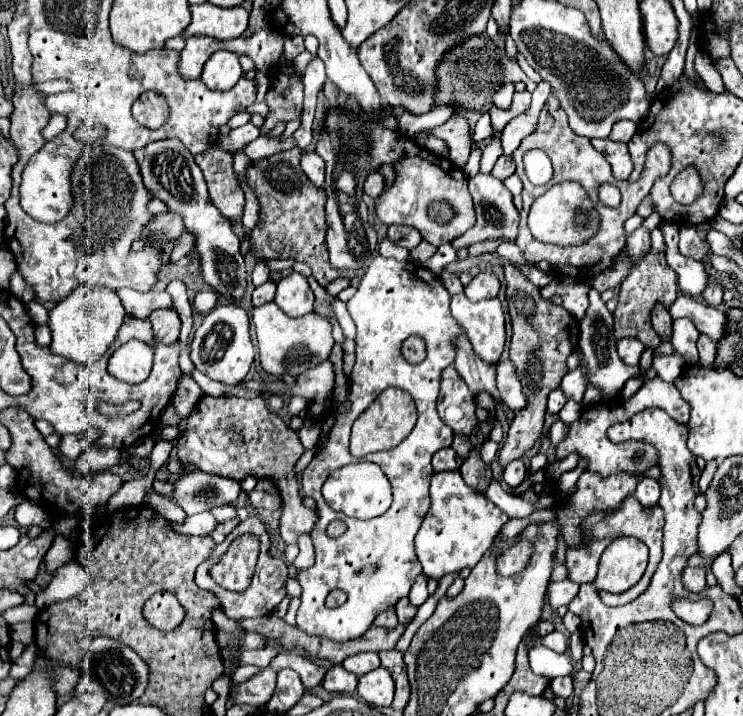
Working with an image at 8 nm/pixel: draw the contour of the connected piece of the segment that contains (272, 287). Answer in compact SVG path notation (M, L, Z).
M268 280L266 284L262 284L262 286L258 286L258 288L254 290L254 294L252 294L252 304L254 304L254 306L262 306L262 304L266 304L266 302L272 302L272 300L274 300L274 294L276 294L276 282Z

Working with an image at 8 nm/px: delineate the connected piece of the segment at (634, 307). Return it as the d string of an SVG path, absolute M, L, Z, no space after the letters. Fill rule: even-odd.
M656 228L652 232L650 252L640 262L634 264L628 278L620 284L620 300L618 300L618 308L614 312L616 340L620 340L624 336L632 336L632 338L638 338L646 348L656 348L660 344L660 336L652 328L650 310L654 308L656 302L664 302L664 304L670 306L676 300L676 296L678 296L676 274L666 264L666 244L662 240L662 230Z

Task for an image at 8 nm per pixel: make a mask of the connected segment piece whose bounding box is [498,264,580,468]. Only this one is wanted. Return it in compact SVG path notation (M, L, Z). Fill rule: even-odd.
M512 264L504 266L506 278L506 300L508 312L512 318L512 340L510 340L510 360L516 366L518 378L522 380L524 394L528 398L528 406L516 412L516 418L510 424L508 438L498 452L498 464L504 468L516 458L522 458L526 450L532 448L536 438L544 426L546 414L546 398L548 394L560 386L562 376L568 372L566 358L578 346L578 320L570 316L562 306L554 306L552 302L540 296L540 288L536 288L526 276Z

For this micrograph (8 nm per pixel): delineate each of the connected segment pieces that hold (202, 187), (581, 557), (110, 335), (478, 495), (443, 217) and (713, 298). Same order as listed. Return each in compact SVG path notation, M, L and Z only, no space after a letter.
M158 140L148 144L146 148L134 150L134 156L140 164L144 184L148 190L164 200L172 212L180 212L184 218L184 228L196 236L196 252L200 256L202 266L202 280L208 282L216 292L228 298L242 298L246 288L246 272L244 272L244 256L240 252L240 240L232 232L230 222L212 206L206 190L206 182L202 170L194 162L190 150L180 142L166 142Z
M626 498L622 502L622 506L610 514L604 514L604 512L596 512L594 516L590 514L584 522L584 528L586 528L586 540L580 548L570 548L568 550L568 556L566 556L566 568L568 568L568 578L572 582L578 582L578 584L588 584L588 582L594 582L596 580L596 570L598 570L598 560L602 556L602 552L608 548L608 544L618 538L618 536L634 536L638 540L642 540L648 548L650 548L650 562L648 562L648 572L644 572L644 576L640 578L640 582L636 586L632 586L630 590L626 590L624 594L610 594L606 590L600 590L600 600L606 604L606 606L620 606L620 604L628 604L632 600L638 598L638 594L646 592L660 560L662 560L662 526L664 526L664 514L662 514L662 508L660 506L654 506L654 508L642 508L642 504L638 504L636 498Z
M78 286L68 298L58 302L48 312L48 328L52 332L50 350L80 366L90 366L92 362L100 360L100 356L116 340L124 316L126 310L114 290L102 286Z
M460 472L434 474L430 482L430 498L430 512L426 514L414 542L422 572L428 578L440 580L450 572L474 568L502 530L502 526L508 522L508 516L494 502L490 502L484 492L470 488L462 480Z
M434 202L434 204L430 204L430 218L440 224L446 224L454 218L454 208L446 202Z
M712 286L702 294L702 302L708 306L720 306L722 304L722 286Z

